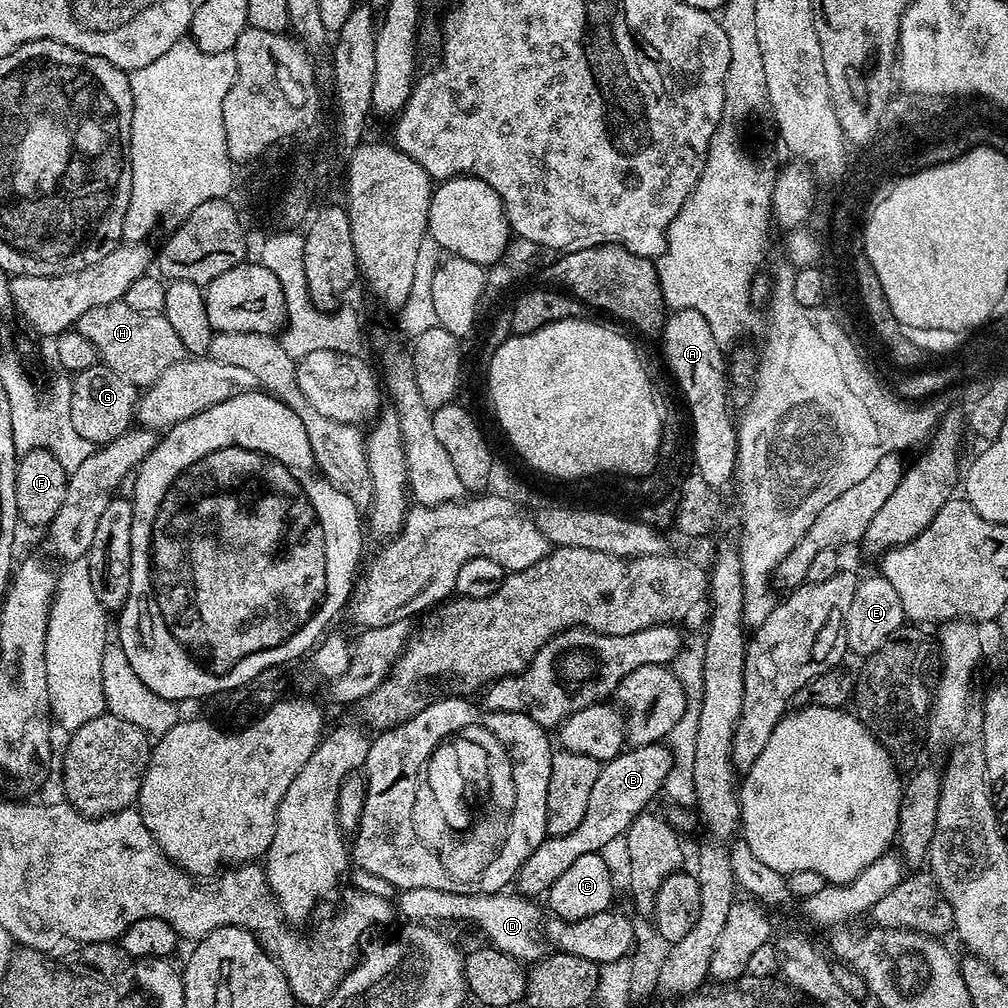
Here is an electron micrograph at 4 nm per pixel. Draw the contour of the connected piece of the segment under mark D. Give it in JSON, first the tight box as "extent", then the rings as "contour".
{"extent":[398,889,545,962],"contour":[[[406,889],[399,893],[398,912],[408,922],[436,922],[432,920],[469,920],[488,935],[487,943],[510,954],[521,962],[535,962],[545,955],[542,943],[542,917],[535,899],[519,894],[507,896],[507,891],[492,892],[488,896],[467,896],[447,893],[446,890]]]}

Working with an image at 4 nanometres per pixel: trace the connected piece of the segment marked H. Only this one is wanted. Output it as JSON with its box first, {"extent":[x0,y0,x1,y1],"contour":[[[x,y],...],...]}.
{"extent":[74,300,186,390],"contour":[[[123,300],[86,310],[86,314],[76,320],[74,330],[82,334],[82,338],[94,342],[94,350],[102,363],[114,370],[114,374],[122,374],[122,378],[137,390],[146,389],[167,367],[186,356],[182,339],[178,338],[177,331],[170,326],[165,315],[138,314],[138,310],[130,310]]]}

